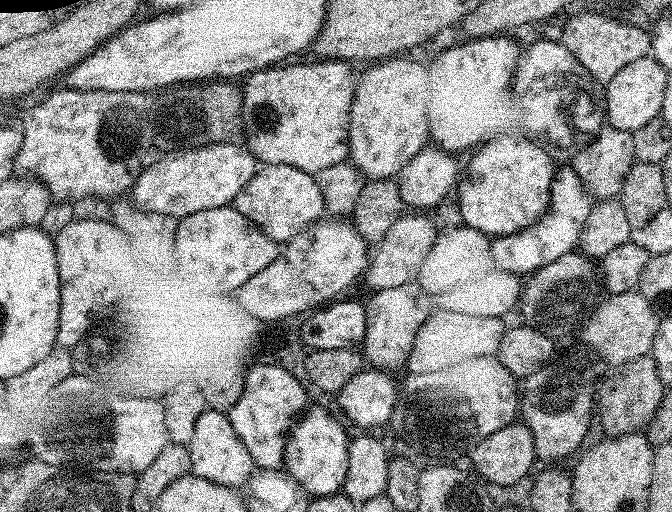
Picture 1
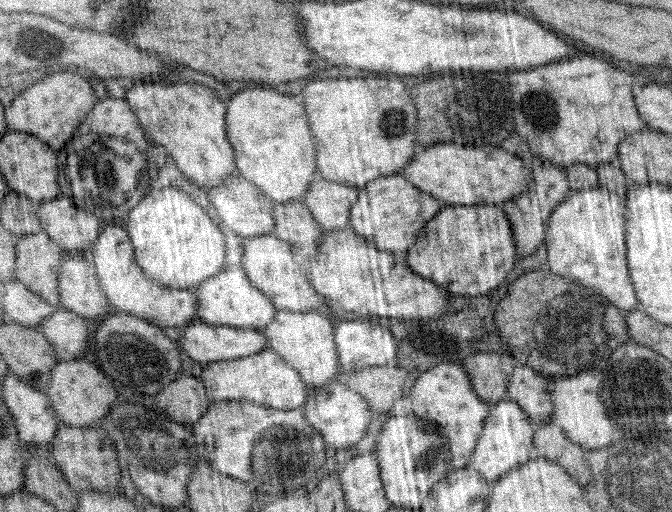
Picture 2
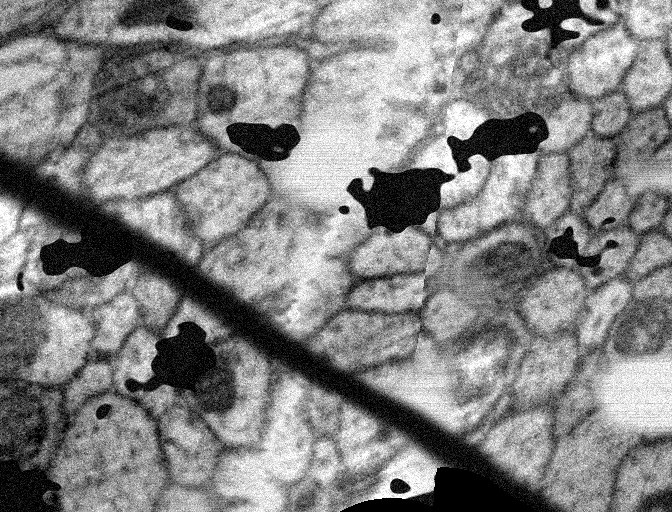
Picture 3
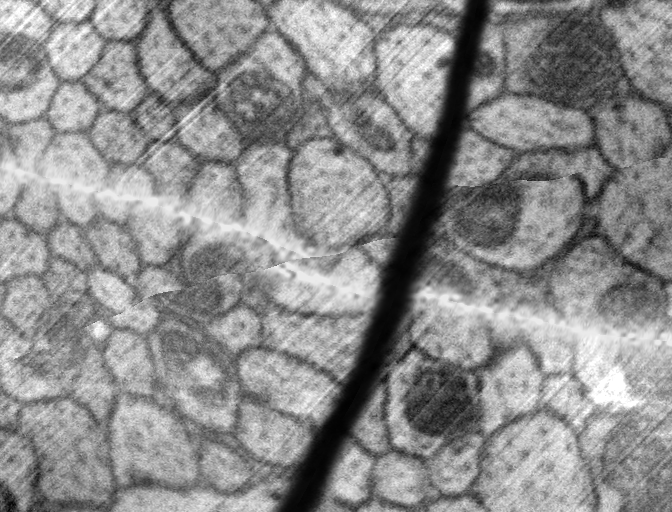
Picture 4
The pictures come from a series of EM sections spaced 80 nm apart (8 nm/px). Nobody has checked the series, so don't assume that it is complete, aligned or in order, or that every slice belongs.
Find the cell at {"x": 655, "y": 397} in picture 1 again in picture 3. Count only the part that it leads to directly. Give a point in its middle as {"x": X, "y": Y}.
{"x": 548, "y": 365}

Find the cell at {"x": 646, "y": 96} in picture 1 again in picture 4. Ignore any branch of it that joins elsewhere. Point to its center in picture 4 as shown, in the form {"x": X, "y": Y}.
{"x": 167, "y": 67}

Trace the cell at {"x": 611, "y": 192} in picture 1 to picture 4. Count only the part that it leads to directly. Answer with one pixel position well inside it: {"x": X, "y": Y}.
{"x": 203, "y": 130}

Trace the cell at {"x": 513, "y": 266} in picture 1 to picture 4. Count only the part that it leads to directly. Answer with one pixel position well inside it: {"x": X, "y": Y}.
{"x": 262, "y": 169}

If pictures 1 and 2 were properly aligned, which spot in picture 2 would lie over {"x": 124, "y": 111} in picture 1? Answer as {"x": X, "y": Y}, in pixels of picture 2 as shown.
{"x": 534, "y": 95}

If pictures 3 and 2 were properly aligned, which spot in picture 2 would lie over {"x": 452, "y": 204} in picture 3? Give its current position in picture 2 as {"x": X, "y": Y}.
{"x": 174, "y": 287}

